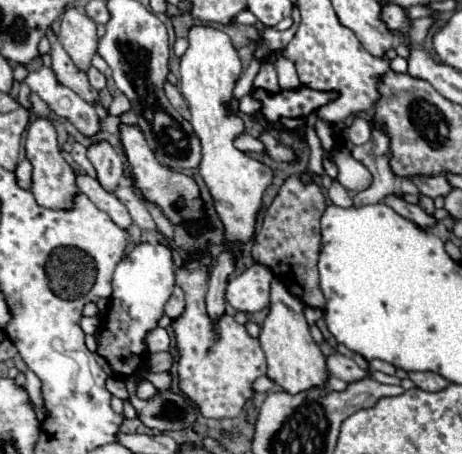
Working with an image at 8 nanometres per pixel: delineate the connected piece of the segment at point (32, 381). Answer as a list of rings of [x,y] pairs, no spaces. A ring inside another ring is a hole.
[[[26,371],[24,375],[26,375],[26,389],[30,393],[30,399],[34,403],[40,403],[42,401],[42,397],[40,397],[40,379],[32,371]]]

